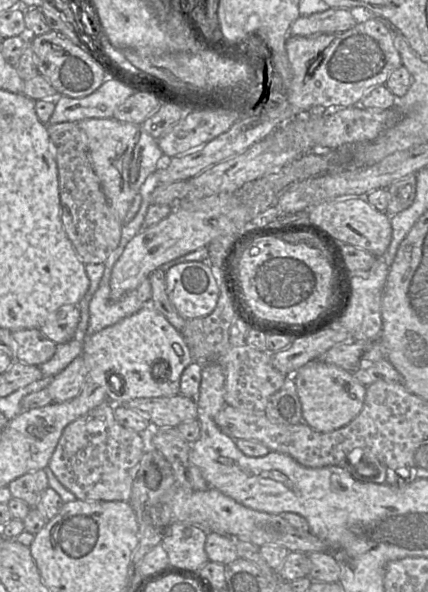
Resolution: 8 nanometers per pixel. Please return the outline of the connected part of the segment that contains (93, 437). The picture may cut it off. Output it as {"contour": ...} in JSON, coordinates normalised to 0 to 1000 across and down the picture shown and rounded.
{"contour":[[[243,679],[150,723],[112,789],[138,814],[185,845],[301,848],[334,765],[329,735],[280,718],[266,704],[266,684]]]}

